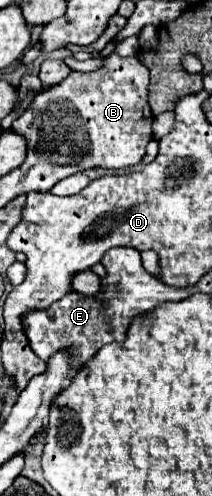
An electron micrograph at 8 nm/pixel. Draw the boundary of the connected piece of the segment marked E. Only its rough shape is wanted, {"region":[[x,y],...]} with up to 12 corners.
{"region":[[112,248],[98,294],[72,290],[22,326],[44,362],[78,346],[72,374],[134,316],[184,300],[190,286],[148,274],[140,252]]}

